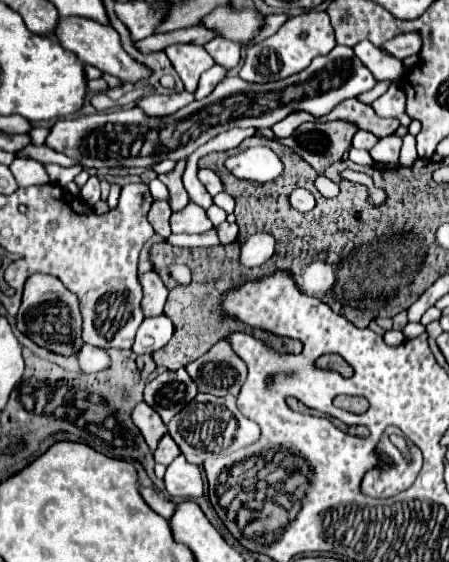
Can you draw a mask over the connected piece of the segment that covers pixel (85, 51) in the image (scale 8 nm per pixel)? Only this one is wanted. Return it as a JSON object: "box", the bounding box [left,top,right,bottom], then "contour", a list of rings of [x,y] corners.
{"box":[53,17,151,81],"contour":[[[59,17],[59,23],[57,23],[53,35],[57,37],[57,41],[59,41],[67,51],[73,51],[83,63],[89,63],[89,65],[101,69],[103,73],[111,73],[111,75],[119,77],[121,81],[137,81],[137,79],[149,77],[149,73],[151,73],[147,67],[143,67],[143,65],[139,65],[137,61],[133,61],[133,59],[121,49],[117,31],[111,29],[109,25],[99,23],[99,21],[85,19],[85,17]]]}

